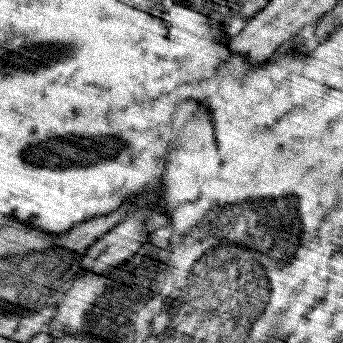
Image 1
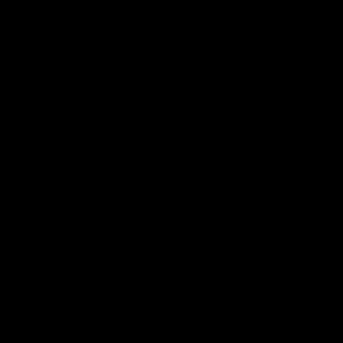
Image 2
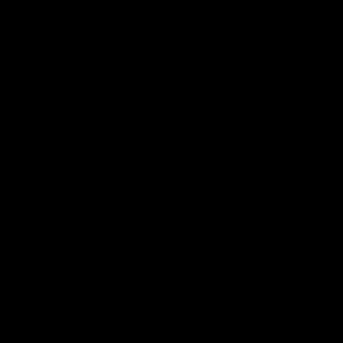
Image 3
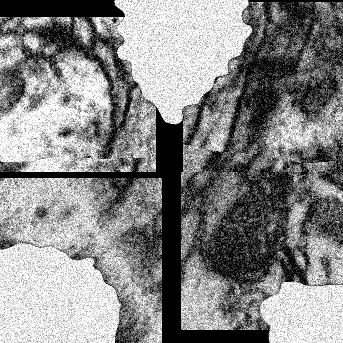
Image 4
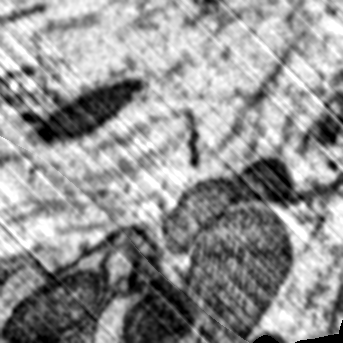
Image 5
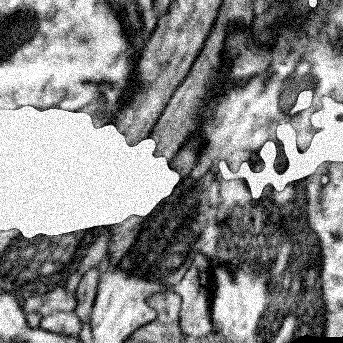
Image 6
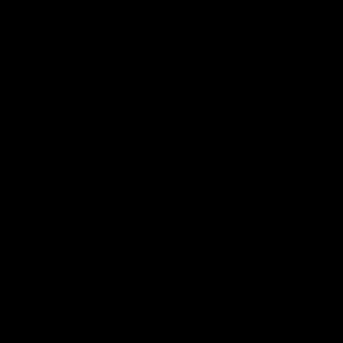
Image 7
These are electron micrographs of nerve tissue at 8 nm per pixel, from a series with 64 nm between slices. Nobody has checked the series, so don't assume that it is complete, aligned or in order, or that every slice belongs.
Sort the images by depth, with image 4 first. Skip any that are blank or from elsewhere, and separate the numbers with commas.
4, 6, 1, 5

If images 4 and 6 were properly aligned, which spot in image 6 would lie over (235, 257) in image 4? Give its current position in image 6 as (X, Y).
(155, 252)

